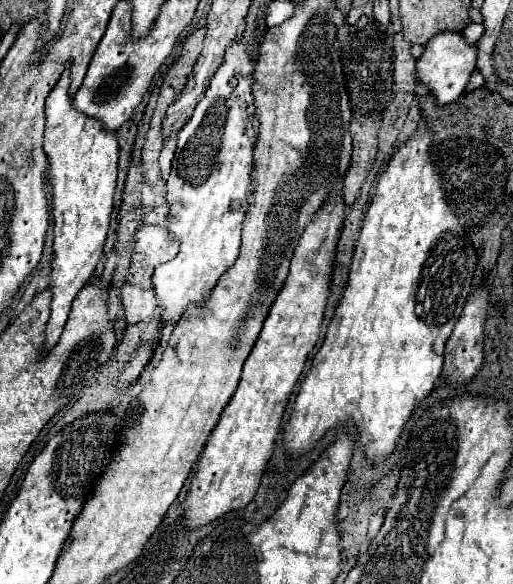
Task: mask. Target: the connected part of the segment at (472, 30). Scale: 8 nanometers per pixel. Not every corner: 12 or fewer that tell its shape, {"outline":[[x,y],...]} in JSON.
{"outline":[[470,23],[464,31],[468,43],[484,35],[484,25]]}

